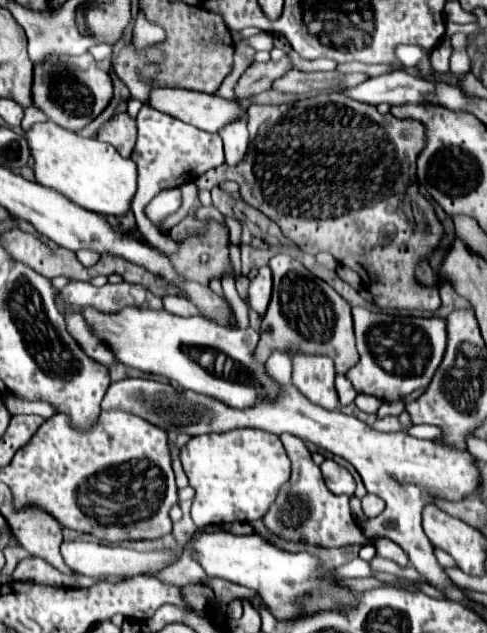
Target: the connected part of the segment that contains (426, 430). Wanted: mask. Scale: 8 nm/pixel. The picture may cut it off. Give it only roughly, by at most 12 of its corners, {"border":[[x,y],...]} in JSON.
{"border":[[413,425],[409,435],[417,439],[441,439],[435,425]]}

